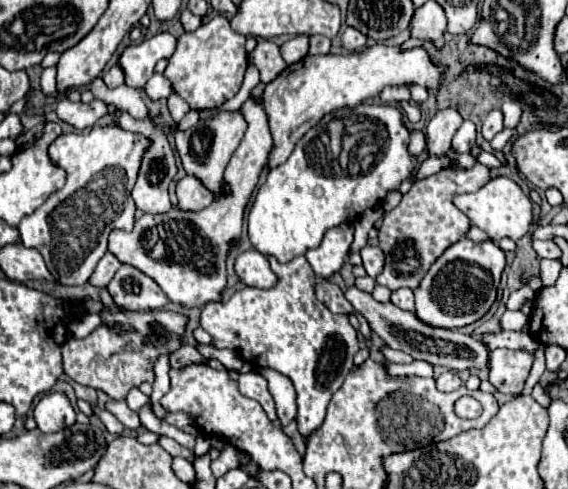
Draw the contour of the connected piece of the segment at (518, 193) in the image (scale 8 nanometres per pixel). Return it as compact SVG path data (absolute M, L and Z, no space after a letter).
M503 175L493 177L489 183L485 183L475 193L459 195L453 203L457 209L461 209L471 219L471 223L475 223L479 229L483 229L489 235L489 239L493 239L493 241L499 241L503 237L511 237L517 241L519 237L523 237L529 231L531 221L533 221L533 203L531 203L529 195L525 195L515 181L511 181L509 177L503 177Z

